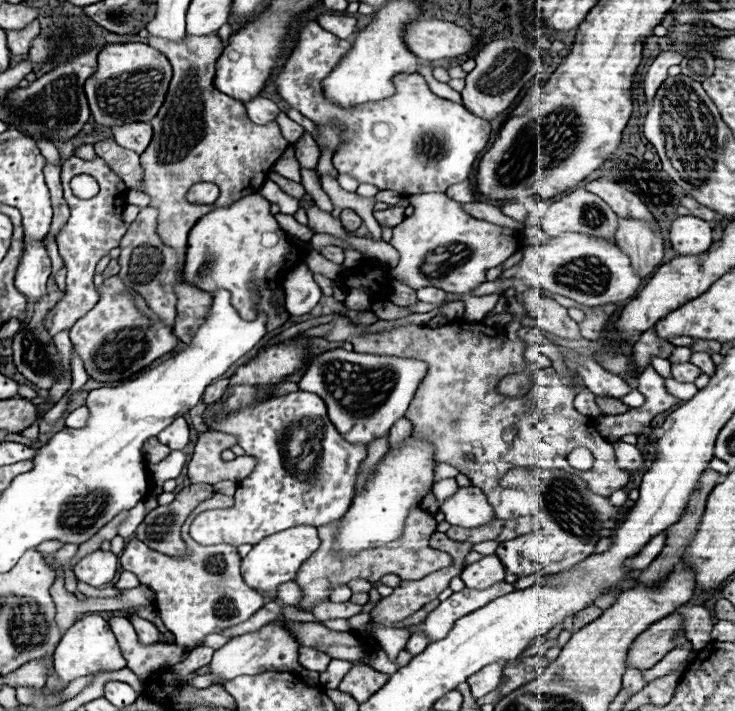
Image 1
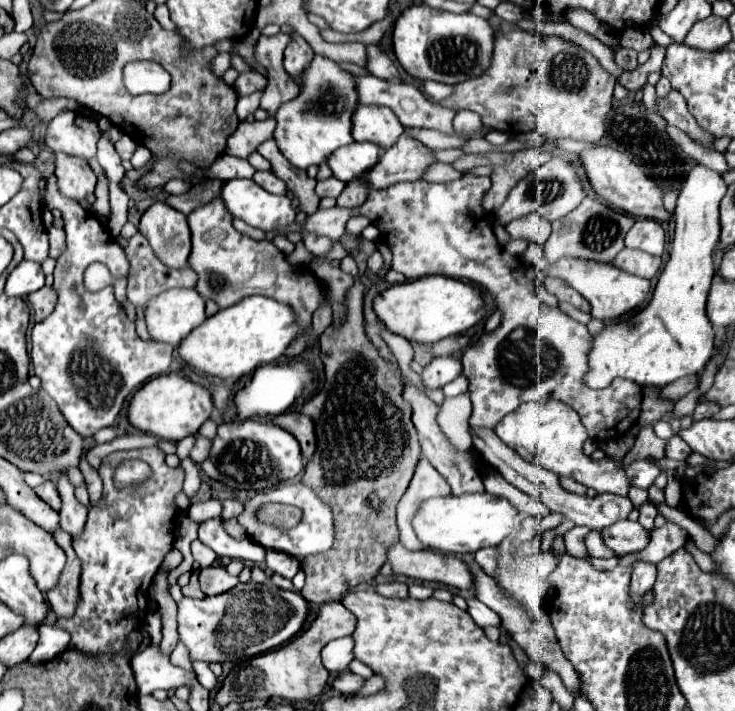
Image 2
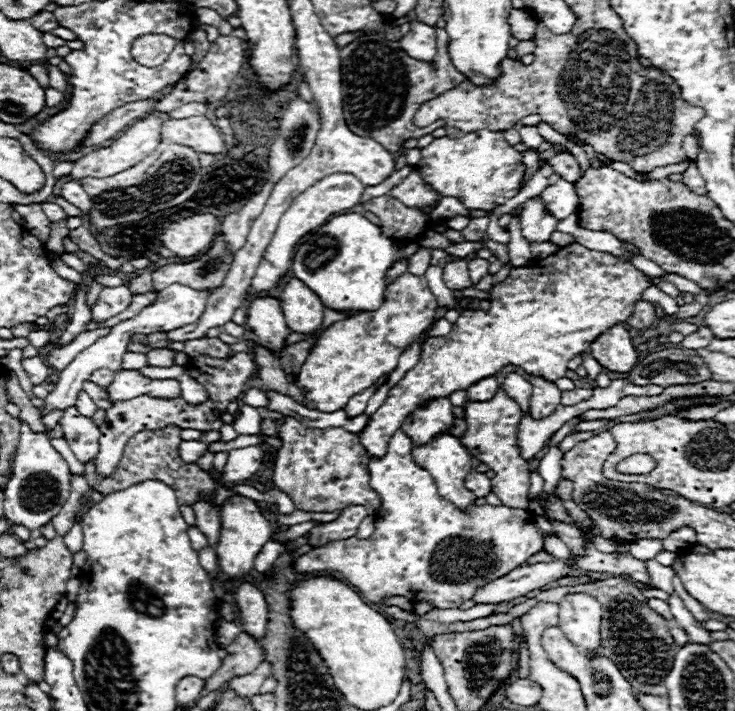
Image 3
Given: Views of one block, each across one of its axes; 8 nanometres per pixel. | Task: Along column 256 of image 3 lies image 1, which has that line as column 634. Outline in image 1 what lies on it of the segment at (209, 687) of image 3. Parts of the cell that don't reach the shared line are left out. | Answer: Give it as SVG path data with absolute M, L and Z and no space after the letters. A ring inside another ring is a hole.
M674 612L672 616L658 620L634 640L632 648L628 650L626 666L634 666L638 670L652 668L670 650L674 650L674 638L680 634L680 630L684 630L682 614Z

